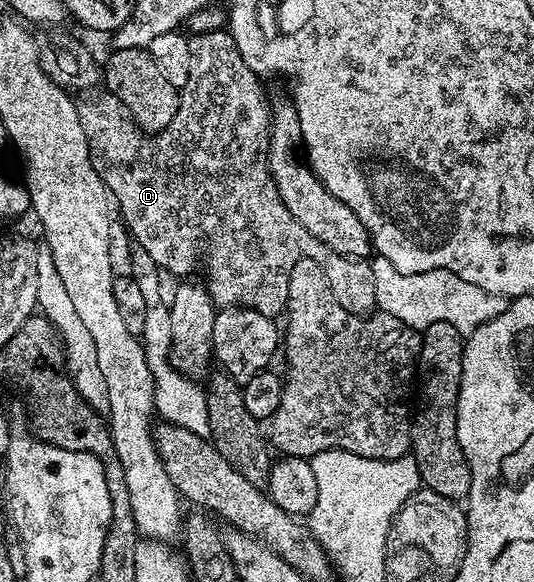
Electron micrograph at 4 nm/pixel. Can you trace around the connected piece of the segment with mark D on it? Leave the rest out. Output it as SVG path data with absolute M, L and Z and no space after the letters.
M226 29L201 31L192 34L188 38L187 44L189 45L189 81L185 81L185 85L179 91L179 108L173 121L164 131L141 133L138 125L135 124L134 117L129 113L129 109L125 109L125 105L121 105L118 97L110 93L102 93L103 95L97 96L96 99L87 99L84 103L78 104L81 129L85 129L85 137L89 141L93 169L97 169L97 173L103 178L103 184L107 186L110 198L117 204L118 214L119 211L123 214L123 219L127 222L132 237L135 238L134 242L141 249L145 249L145 253L149 253L149 257L153 257L155 264L164 272L172 271L173 274L179 275L182 271L194 269L195 254L199 251L199 242L204 239L207 242L208 279L206 279L205 286L211 299L215 302L216 308L219 309L248 307L262 315L282 316L287 310L289 273L293 273L293 265L297 265L297 261L302 259L312 259L317 261L317 265L321 265L321 269L325 273L325 281L329 281L329 289L333 289L333 297L337 297L337 305L341 305L341 309L364 317L372 314L377 307L375 301L377 294L376 286L373 285L373 269L370 262L367 259L350 259L339 255L333 249L329 249L329 245L317 241L317 237L313 237L313 233L309 233L305 229L305 225L301 225L301 221L297 221L297 217L293 217L293 213L289 213L289 209L285 209L285 201L281 201L281 193L267 169L266 162L262 158L255 159L255 139L266 141L271 138L271 108L268 96L263 96L263 87L259 84L262 83L260 76L254 75L249 69L249 65L245 65L230 31Z

